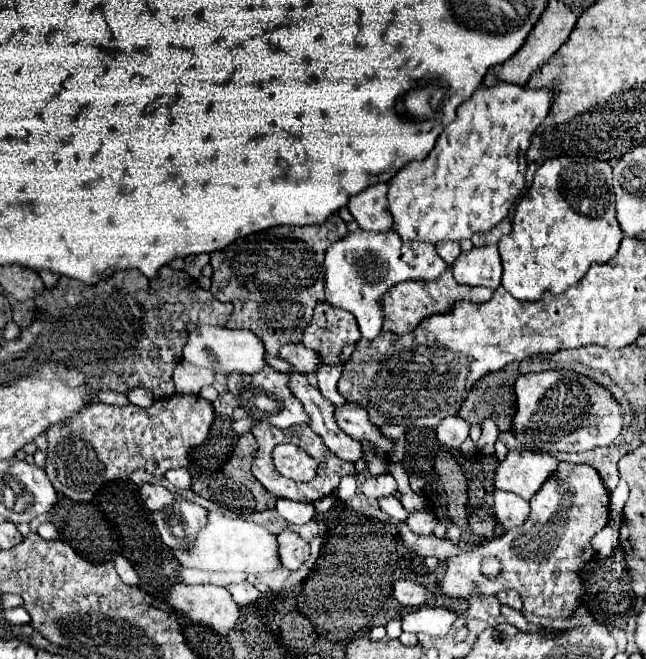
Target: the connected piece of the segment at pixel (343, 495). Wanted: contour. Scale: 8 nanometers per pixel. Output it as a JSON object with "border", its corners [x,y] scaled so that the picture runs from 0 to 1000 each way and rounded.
{"border":[[[528,728],[517,748],[523,756],[537,759],[550,753],[553,741],[551,728]]]}

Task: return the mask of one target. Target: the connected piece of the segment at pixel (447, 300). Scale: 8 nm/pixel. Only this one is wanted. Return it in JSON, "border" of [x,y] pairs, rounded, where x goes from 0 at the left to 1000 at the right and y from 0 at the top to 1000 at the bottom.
{"border":[[[692,411],[683,420],[676,420],[673,426],[630,426],[630,429],[618,429],[611,436],[605,436],[596,451],[593,451],[593,463],[596,463],[596,484],[593,484],[593,499],[596,502],[608,502],[608,505],[636,505],[642,502],[642,496],[673,478],[673,475],[692,475],[701,469],[701,463],[711,454],[735,454],[735,445],[766,445],[763,439],[754,436],[726,436],[726,432],[711,432],[701,423],[701,414]]]}

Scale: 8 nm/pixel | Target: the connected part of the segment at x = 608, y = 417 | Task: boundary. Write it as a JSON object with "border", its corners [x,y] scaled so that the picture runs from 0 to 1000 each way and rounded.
{"border":[[[837,563],[803,569],[797,578],[800,624],[794,633],[794,663],[822,684],[912,684],[952,669],[961,642],[961,621],[946,599],[915,575],[884,563]]]}

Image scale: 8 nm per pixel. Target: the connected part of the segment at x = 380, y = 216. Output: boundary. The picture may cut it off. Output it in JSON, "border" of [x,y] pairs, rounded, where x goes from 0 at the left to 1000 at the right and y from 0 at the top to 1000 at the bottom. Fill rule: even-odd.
{"border":[[[599,278],[571,281],[537,308],[550,335],[565,351],[605,347],[605,323],[599,323]]]}

